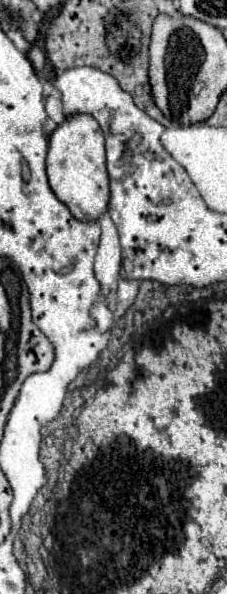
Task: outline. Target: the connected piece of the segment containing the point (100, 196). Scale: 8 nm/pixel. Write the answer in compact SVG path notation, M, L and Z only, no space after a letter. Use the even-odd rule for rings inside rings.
M87 113L67 117L49 137L47 175L51 189L75 219L99 219L109 205L109 177L105 169L105 141L99 123Z

